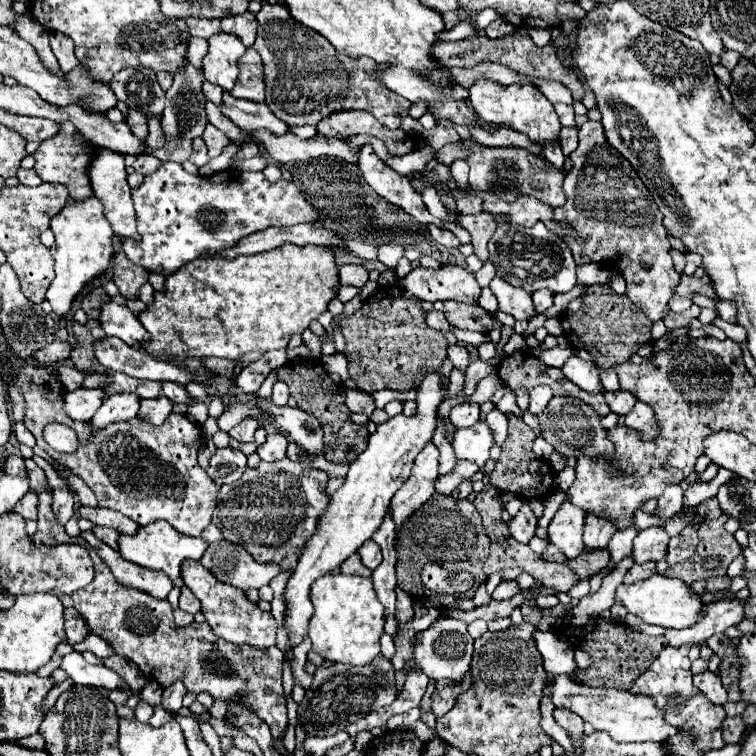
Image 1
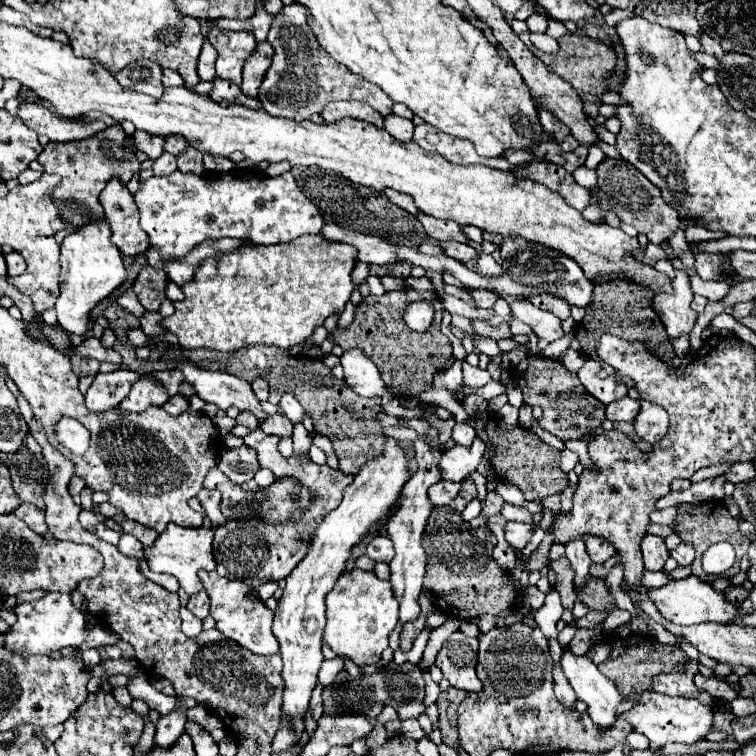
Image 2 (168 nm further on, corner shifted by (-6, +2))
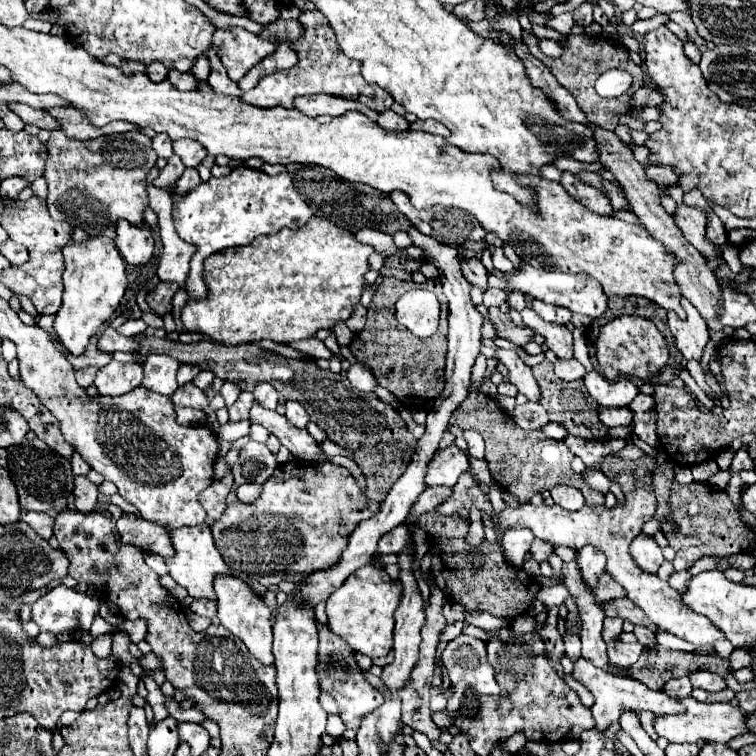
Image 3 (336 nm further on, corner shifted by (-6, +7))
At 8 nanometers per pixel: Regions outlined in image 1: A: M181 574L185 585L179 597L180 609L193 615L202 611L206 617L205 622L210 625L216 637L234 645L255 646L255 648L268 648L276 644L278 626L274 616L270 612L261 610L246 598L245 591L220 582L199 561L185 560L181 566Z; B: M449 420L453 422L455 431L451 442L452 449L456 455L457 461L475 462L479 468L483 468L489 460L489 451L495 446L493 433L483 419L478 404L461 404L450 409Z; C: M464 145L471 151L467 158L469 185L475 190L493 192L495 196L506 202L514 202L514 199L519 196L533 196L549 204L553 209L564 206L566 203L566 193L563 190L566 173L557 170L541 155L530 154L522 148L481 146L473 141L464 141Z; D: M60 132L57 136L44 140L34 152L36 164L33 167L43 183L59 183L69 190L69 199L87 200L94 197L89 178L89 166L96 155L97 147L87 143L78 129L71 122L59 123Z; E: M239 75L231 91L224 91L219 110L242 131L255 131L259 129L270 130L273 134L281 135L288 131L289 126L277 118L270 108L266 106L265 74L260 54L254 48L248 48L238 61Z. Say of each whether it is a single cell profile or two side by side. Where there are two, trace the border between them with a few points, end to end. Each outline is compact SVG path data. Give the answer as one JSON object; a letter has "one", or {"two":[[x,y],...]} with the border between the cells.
{"A":{"two":[[184,585],[200,602],[201,610]]},"B":{"two":[[482,417],[470,426],[455,429]]},"C":"one","D":"one","E":{"two":[[230,91],[234,97],[252,101],[263,101]]}}

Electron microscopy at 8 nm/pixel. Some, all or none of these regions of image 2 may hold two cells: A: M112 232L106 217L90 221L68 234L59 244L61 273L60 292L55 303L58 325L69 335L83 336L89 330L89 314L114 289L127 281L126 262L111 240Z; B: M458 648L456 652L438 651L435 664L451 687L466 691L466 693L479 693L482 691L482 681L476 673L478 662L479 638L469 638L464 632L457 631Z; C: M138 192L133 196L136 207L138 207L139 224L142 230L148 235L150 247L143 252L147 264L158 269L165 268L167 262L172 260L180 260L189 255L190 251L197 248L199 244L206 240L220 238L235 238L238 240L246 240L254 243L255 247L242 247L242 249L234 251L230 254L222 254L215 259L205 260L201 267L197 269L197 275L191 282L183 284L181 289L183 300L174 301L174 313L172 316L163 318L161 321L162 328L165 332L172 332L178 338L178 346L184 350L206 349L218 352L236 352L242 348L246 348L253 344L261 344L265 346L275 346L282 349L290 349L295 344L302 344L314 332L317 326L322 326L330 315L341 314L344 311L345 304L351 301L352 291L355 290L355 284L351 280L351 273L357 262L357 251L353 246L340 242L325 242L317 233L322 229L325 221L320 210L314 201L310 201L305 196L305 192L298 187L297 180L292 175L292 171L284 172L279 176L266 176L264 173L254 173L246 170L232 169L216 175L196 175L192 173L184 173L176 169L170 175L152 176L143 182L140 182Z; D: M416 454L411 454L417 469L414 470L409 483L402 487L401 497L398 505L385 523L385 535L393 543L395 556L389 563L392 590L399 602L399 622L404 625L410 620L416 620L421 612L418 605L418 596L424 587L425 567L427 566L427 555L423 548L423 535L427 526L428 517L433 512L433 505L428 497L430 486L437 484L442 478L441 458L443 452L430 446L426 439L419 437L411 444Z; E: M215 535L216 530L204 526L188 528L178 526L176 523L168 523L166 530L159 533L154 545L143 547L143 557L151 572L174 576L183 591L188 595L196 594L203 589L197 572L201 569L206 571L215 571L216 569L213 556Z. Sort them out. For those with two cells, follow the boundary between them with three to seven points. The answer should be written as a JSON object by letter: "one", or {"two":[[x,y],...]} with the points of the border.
{"A":"one","B":"one","C":{"two":[[316,234],[305,233],[290,241],[259,244],[256,246]]},"D":"one","E":"one"}

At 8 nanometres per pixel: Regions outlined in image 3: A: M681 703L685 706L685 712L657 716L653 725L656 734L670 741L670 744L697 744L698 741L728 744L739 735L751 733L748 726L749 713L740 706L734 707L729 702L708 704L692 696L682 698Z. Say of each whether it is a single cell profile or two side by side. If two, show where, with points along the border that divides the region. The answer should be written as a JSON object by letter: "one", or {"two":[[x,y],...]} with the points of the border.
{"A":"one"}

